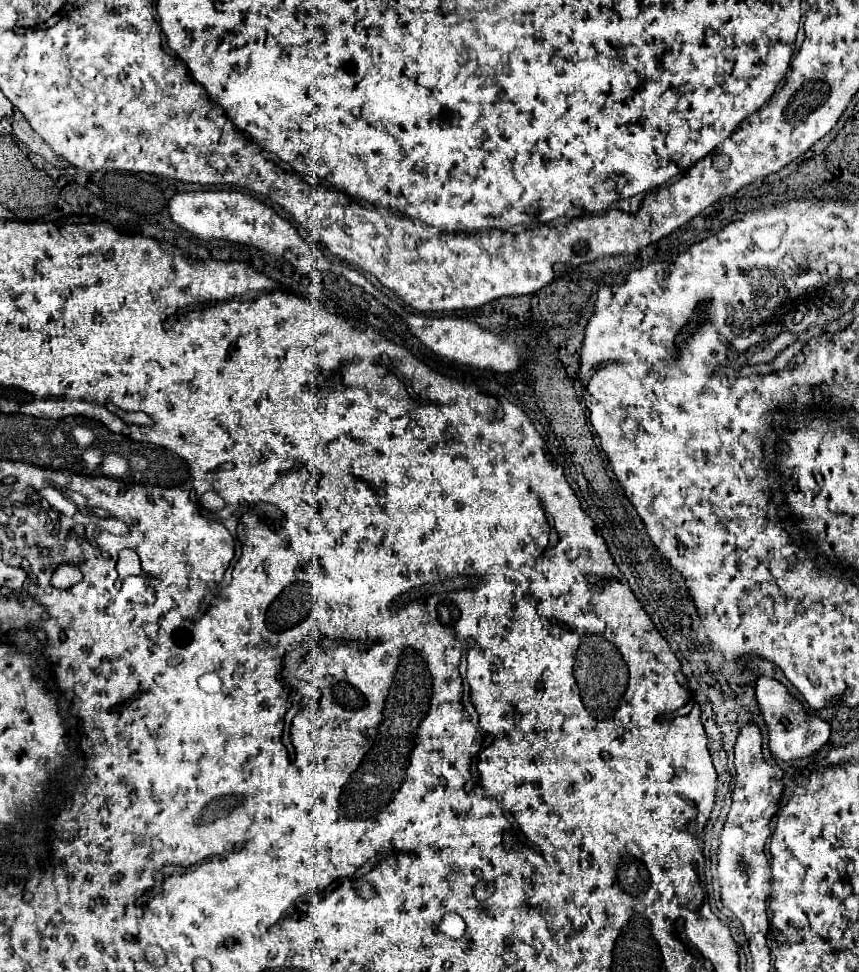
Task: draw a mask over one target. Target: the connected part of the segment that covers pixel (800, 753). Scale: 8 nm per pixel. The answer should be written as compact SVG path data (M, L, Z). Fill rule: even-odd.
M759 677L757 679L757 689L755 689L755 699L759 703L763 721L769 729L769 749L775 759L791 761L791 759L801 759L801 757L811 757L815 751L819 751L827 739L829 739L829 723L817 717L809 717L803 709L803 705L787 693L787 689L771 679L771 677Z

